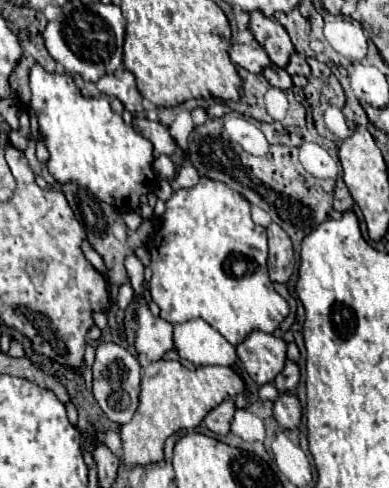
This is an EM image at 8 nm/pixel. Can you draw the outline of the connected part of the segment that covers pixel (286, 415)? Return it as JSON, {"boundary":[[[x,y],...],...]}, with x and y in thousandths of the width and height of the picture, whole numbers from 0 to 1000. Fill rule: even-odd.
{"boundary":[[[720,807],[715,820],[704,824],[704,857],[735,881],[766,877],[776,857],[776,832],[766,816],[751,807]]]}

